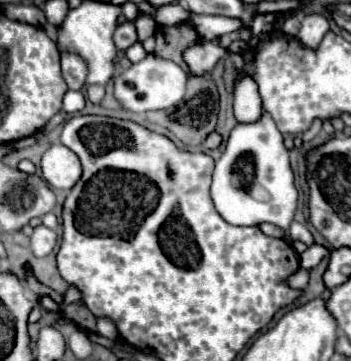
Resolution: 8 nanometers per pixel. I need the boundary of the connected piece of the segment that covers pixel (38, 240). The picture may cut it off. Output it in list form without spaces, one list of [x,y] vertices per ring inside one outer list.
[[[45,225],[35,227],[31,235],[31,251],[35,257],[47,257],[57,245],[57,233]]]

